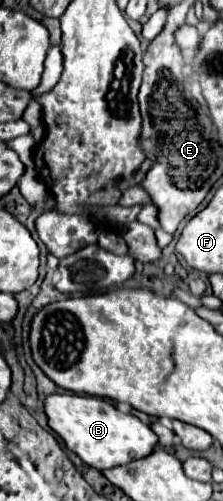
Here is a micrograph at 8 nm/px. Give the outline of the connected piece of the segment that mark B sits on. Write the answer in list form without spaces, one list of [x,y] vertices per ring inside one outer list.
[[[50,394],[44,400],[44,412],[48,426],[66,442],[66,446],[76,452],[88,466],[94,466],[98,470],[144,458],[158,446],[158,436],[146,424],[142,424],[132,414],[116,410],[110,402],[98,396]]]

